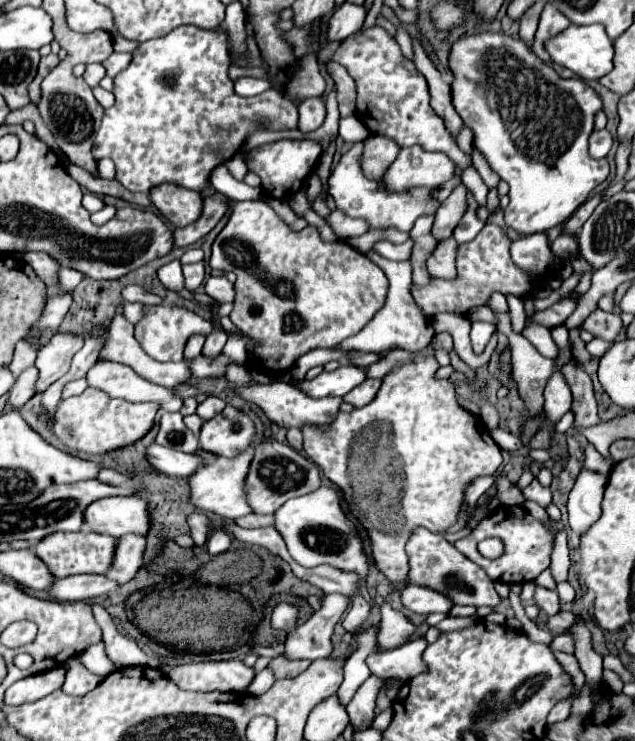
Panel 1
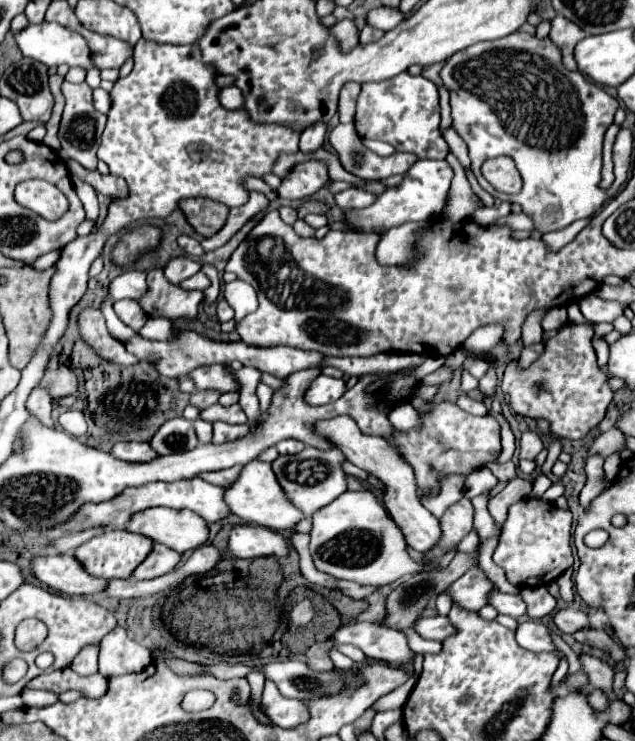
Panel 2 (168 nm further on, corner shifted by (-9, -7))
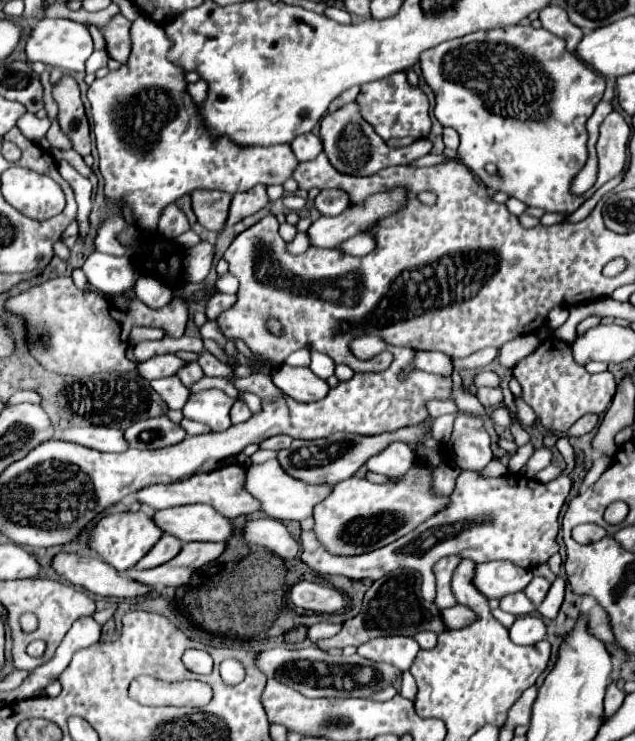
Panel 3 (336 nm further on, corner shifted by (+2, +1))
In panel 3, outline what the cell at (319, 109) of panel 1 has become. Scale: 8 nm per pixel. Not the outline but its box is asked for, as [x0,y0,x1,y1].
[290,133,322,163]

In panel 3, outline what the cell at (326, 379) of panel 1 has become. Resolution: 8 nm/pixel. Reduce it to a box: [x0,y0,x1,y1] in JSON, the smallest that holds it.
[270,363,328,403]

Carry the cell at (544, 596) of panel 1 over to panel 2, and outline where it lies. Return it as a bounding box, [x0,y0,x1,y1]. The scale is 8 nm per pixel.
[555,607,589,633]

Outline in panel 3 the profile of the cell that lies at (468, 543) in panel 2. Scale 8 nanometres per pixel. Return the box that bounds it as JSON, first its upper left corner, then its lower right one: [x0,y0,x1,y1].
[474,561,532,597]

